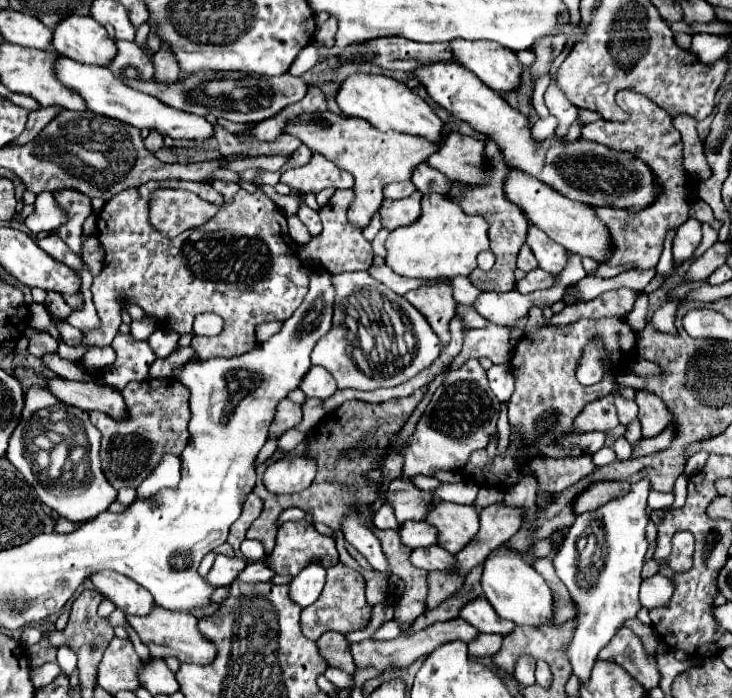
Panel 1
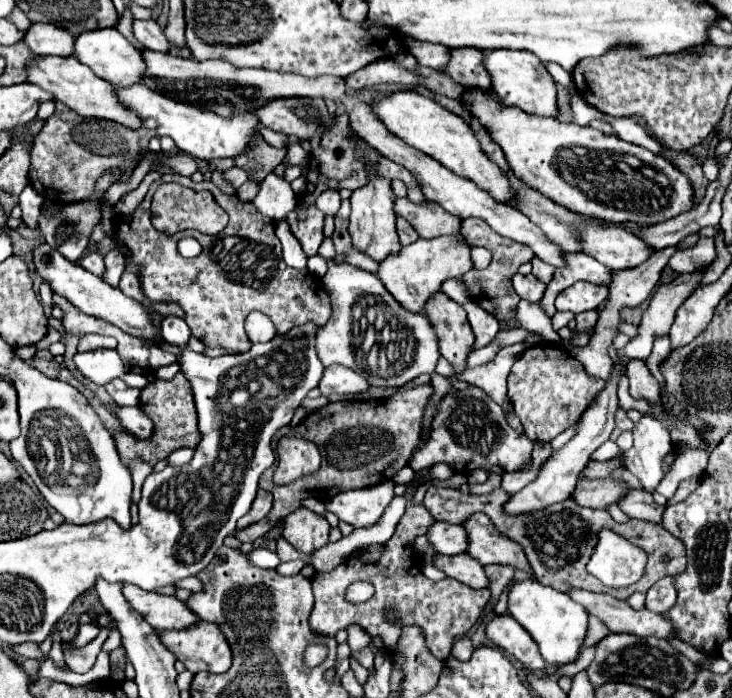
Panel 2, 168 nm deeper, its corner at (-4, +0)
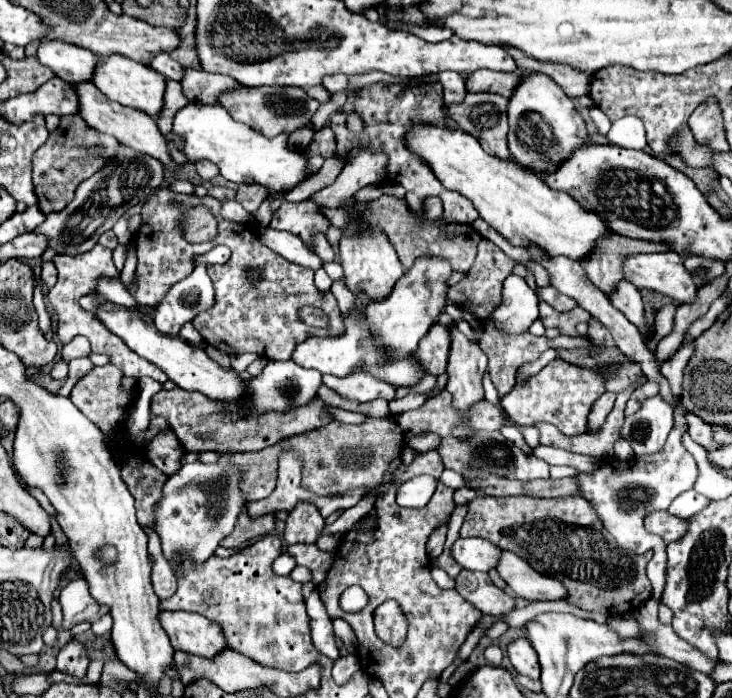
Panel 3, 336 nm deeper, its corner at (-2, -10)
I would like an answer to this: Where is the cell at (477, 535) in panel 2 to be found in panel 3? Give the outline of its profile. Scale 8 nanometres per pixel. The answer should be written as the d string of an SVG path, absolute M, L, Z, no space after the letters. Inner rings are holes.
M503 550L501 562L497 564L501 578L513 588L519 598L525 600L565 600L569 594L565 586L551 576L533 570L523 558Z

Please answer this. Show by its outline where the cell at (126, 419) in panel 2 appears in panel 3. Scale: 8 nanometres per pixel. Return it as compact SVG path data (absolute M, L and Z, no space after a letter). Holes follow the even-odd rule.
M173 432L159 434L149 444L147 456L149 456L149 462L153 462L167 476L171 476L181 468L181 458L185 456L185 448L181 446L179 438Z

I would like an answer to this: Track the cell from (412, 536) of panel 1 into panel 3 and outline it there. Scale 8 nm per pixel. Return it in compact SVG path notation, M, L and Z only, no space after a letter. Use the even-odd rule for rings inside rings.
M459 538L453 544L451 554L455 562L459 562L467 570L489 572L499 564L501 548L481 538Z

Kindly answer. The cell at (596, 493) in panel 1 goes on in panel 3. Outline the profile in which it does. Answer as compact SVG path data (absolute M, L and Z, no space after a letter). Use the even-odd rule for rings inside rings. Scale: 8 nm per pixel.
M653 512L645 518L645 528L653 534L661 534L661 538L669 542L677 542L687 534L687 520L681 520L669 512Z

